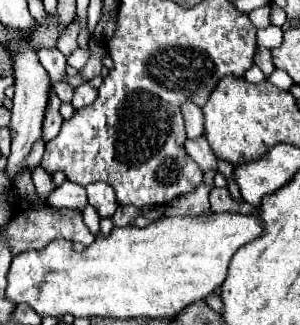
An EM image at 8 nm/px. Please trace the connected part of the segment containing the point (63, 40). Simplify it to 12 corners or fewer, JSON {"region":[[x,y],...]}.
{"region":[[79,20],[63,32],[57,48],[65,56],[77,50]]}

